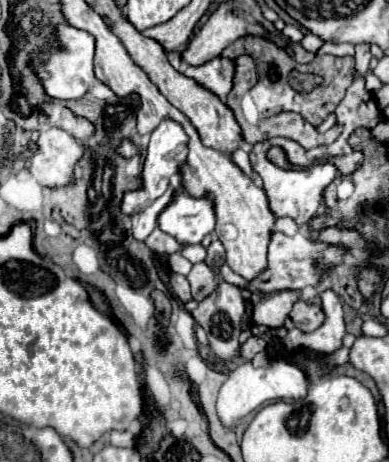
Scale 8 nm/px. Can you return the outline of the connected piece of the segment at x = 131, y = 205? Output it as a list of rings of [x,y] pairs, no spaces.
[[[162,120],[160,122],[160,126],[150,136],[144,168],[142,168],[142,174],[140,174],[140,186],[134,188],[134,190],[128,190],[122,198],[120,208],[124,210],[124,214],[132,216],[136,212],[142,212],[152,200],[156,200],[158,196],[162,196],[166,192],[166,188],[170,184],[170,176],[178,174],[180,164],[186,160],[186,152],[188,152],[186,142],[188,142],[188,136],[186,136],[186,132],[182,130],[180,124],[176,124],[172,120]]]

